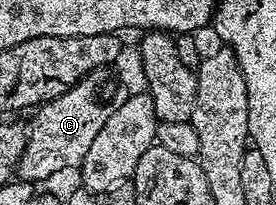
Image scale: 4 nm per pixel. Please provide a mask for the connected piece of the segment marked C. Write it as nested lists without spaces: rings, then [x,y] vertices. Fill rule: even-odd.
[[[113,67],[92,70],[72,90],[60,98],[49,100],[33,113],[34,125],[29,125],[26,149],[18,163],[17,175],[27,182],[39,182],[62,172],[65,168],[77,169],[84,154],[88,154],[96,134],[108,122],[110,113],[119,103],[118,76]]]

